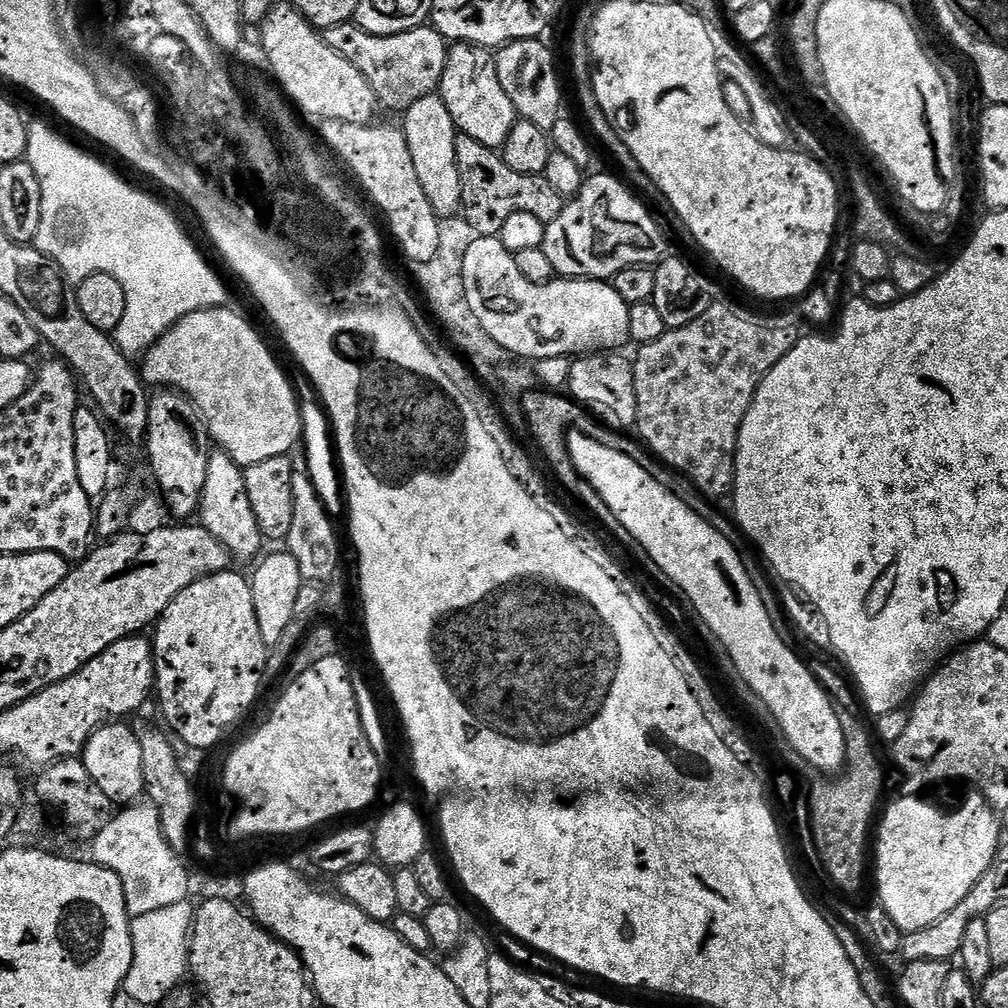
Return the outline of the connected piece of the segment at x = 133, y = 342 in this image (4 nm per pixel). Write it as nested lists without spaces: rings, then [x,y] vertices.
[[[35,122],[28,126],[26,159],[30,166],[34,166],[34,174],[38,174],[38,186],[42,186],[42,222],[38,222],[35,247],[60,267],[69,282],[85,280],[90,274],[110,274],[110,278],[118,278],[122,290],[126,290],[126,314],[122,314],[122,322],[118,322],[114,339],[125,356],[143,357],[174,324],[186,318],[186,314],[229,303],[223,282],[216,277],[214,269],[208,268],[199,250],[188,241],[179,222],[158,201],[119,180],[102,161],[75,148],[54,129]]]

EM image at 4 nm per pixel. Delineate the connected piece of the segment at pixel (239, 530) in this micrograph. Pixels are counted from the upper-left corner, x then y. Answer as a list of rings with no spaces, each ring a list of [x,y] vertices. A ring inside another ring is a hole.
[[[223,450],[213,451],[208,457],[206,486],[202,486],[200,491],[198,520],[202,527],[214,534],[214,538],[218,538],[218,542],[222,542],[222,546],[226,546],[229,557],[255,561],[261,555],[260,547],[265,547],[254,506],[250,506],[250,494],[246,492],[244,468]]]

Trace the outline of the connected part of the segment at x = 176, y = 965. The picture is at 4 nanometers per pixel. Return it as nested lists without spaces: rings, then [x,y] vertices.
[[[191,901],[174,903],[132,920],[131,968],[124,979],[123,993],[140,1004],[148,1006],[167,999],[176,990],[188,972],[188,950],[195,907]]]

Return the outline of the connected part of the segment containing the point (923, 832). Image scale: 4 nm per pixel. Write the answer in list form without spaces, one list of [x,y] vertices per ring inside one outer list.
[[[975,795],[953,812],[943,812],[942,809],[935,808],[930,801],[919,800],[916,796],[904,796],[897,804],[883,809],[882,819],[878,824],[880,837],[877,840],[875,837],[874,840],[876,888],[880,891],[878,903],[885,908],[903,933],[922,930],[922,926],[938,922],[942,914],[950,914],[950,910],[954,910],[954,906],[958,906],[958,902],[962,902],[962,898],[970,894],[974,882],[978,882],[978,878],[986,874],[990,862],[996,857],[1002,843],[1001,817],[983,795]]]

